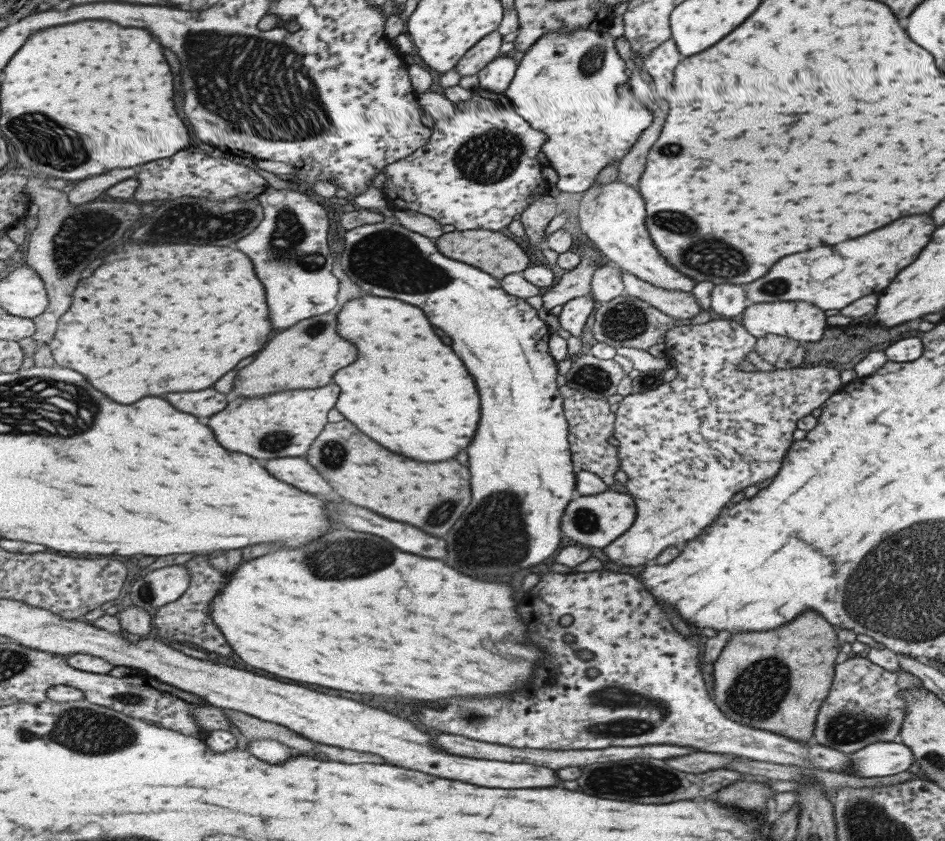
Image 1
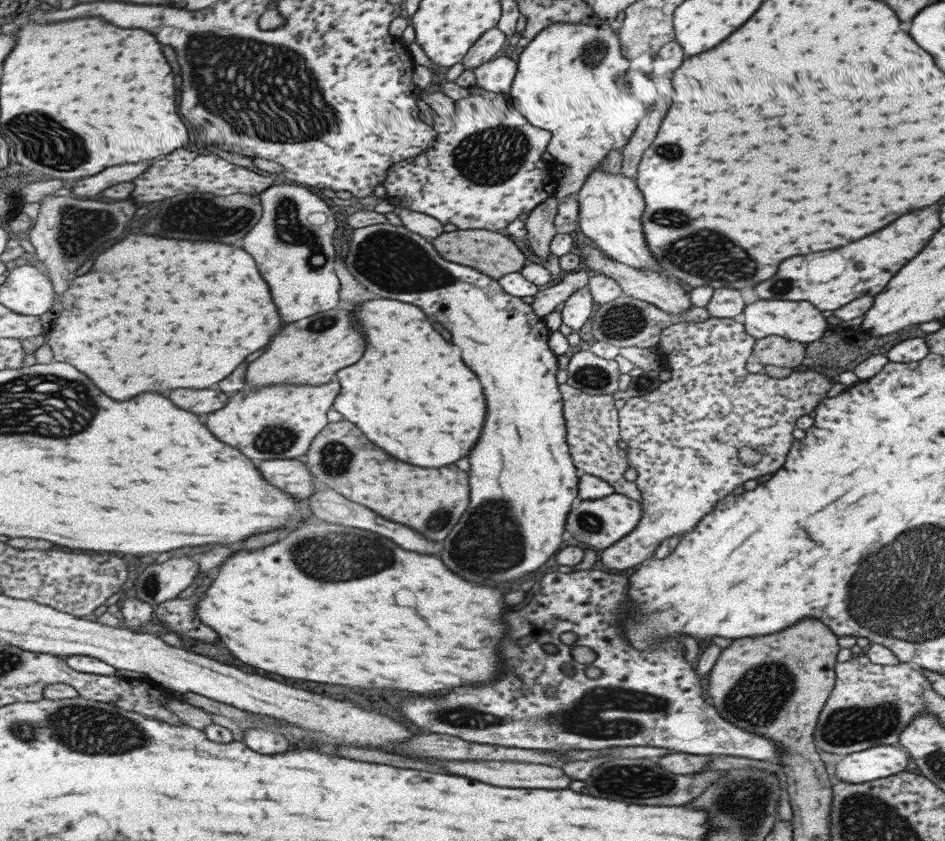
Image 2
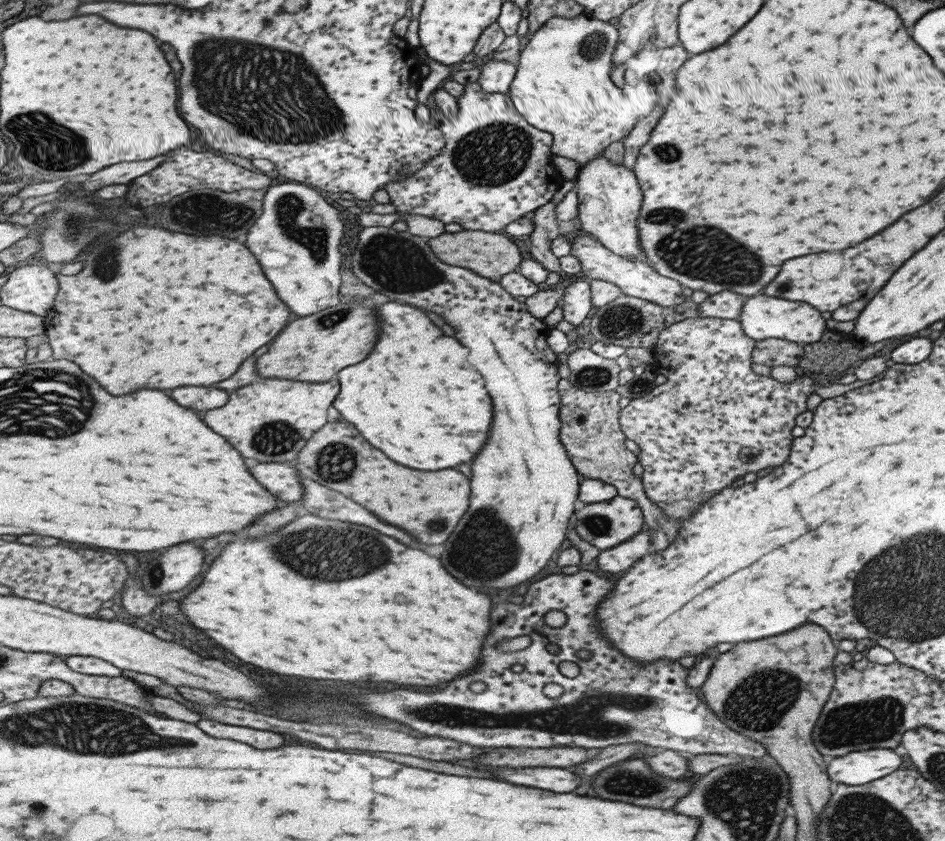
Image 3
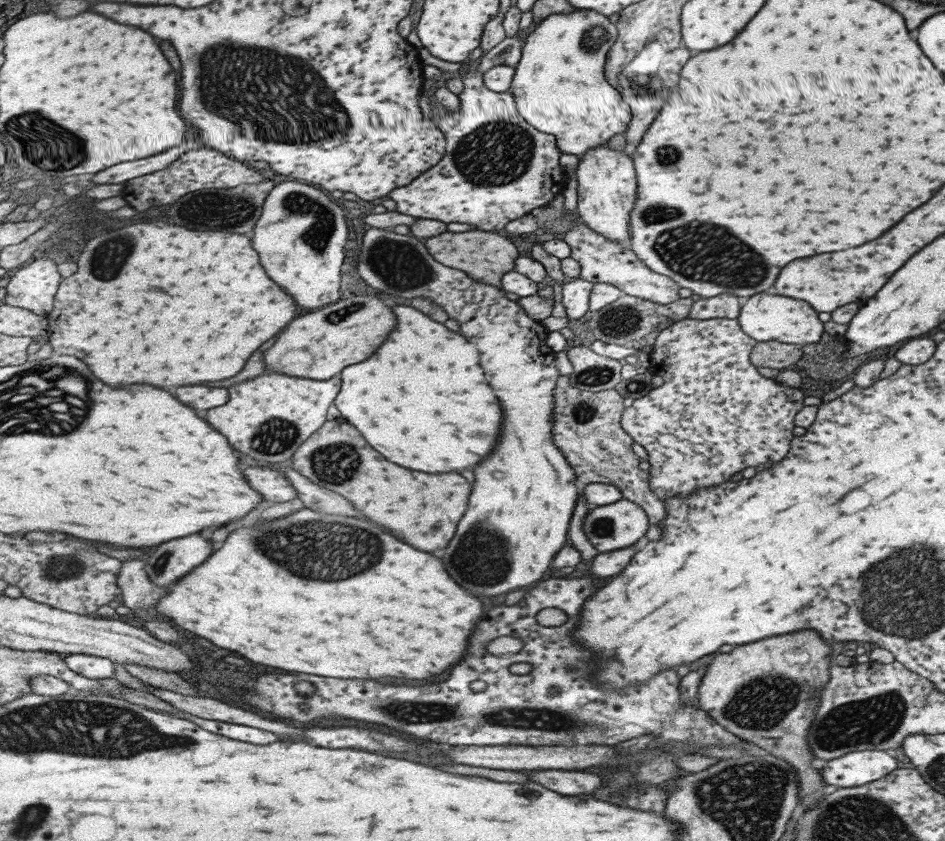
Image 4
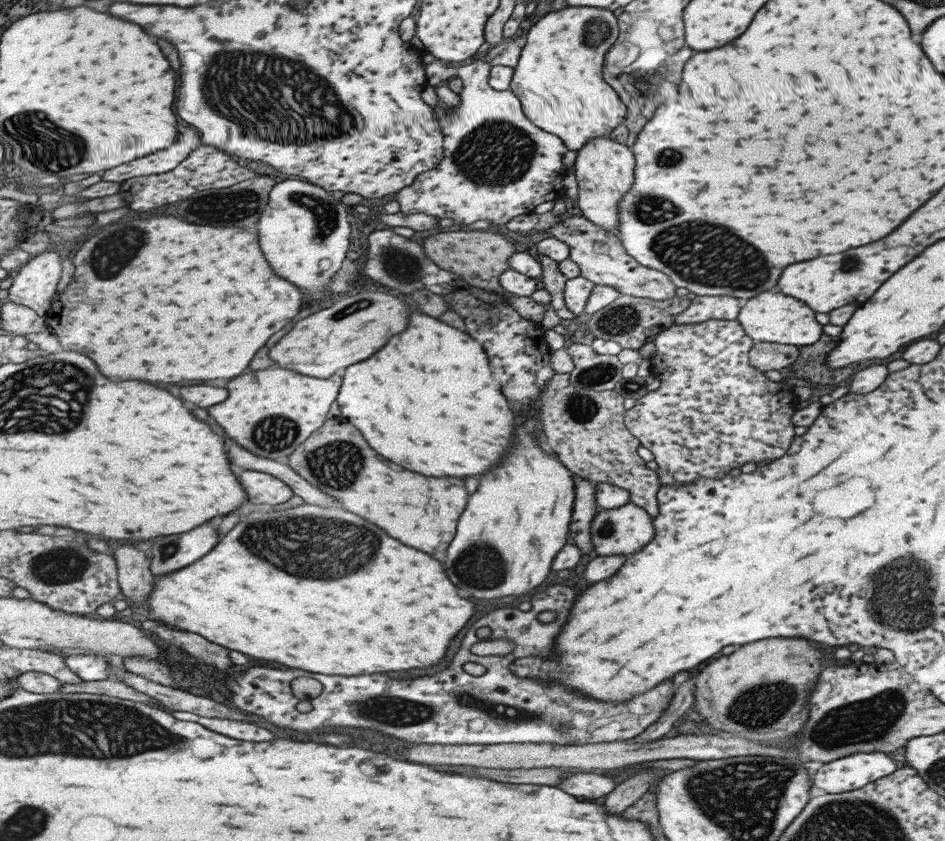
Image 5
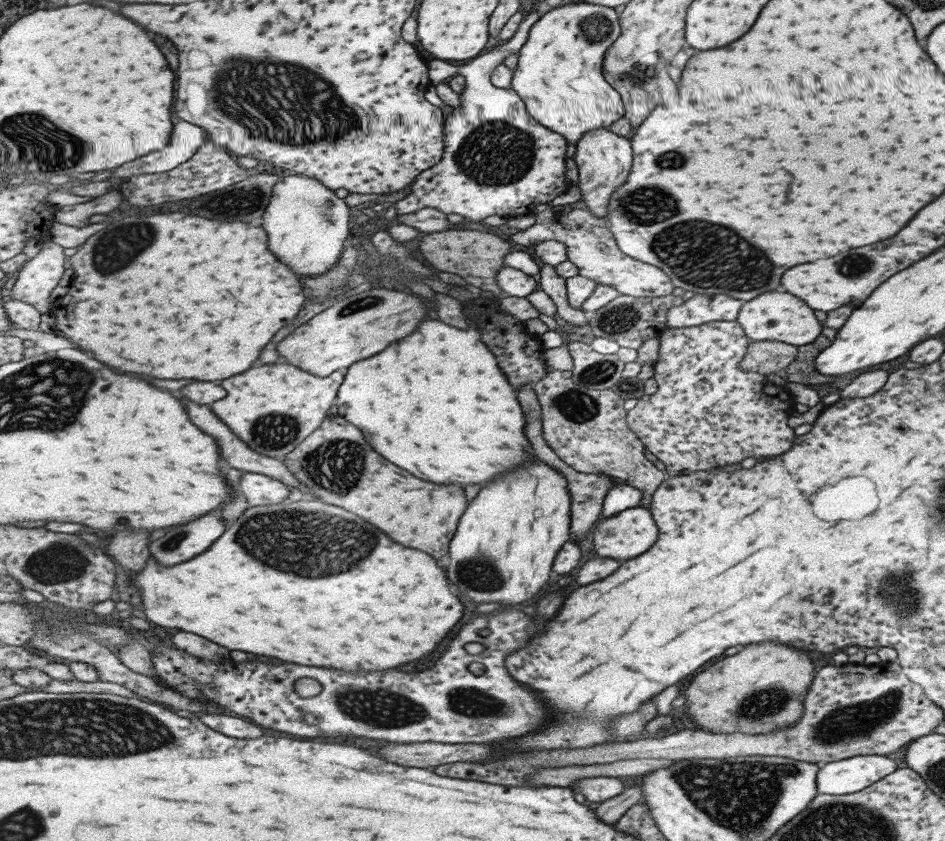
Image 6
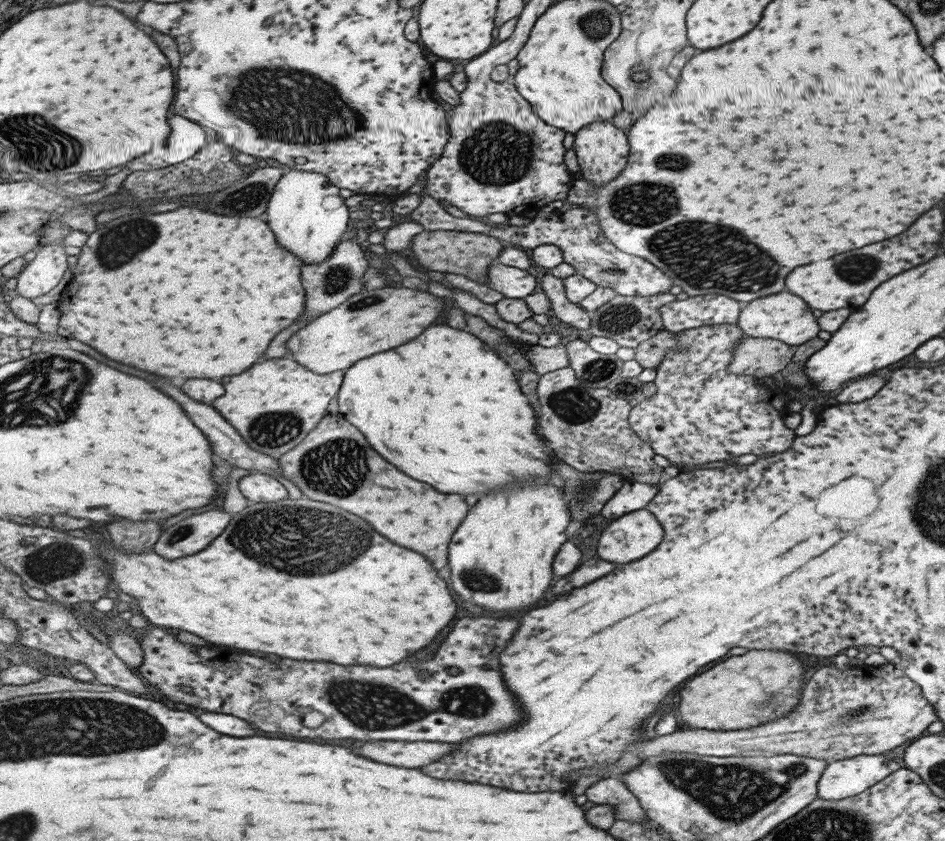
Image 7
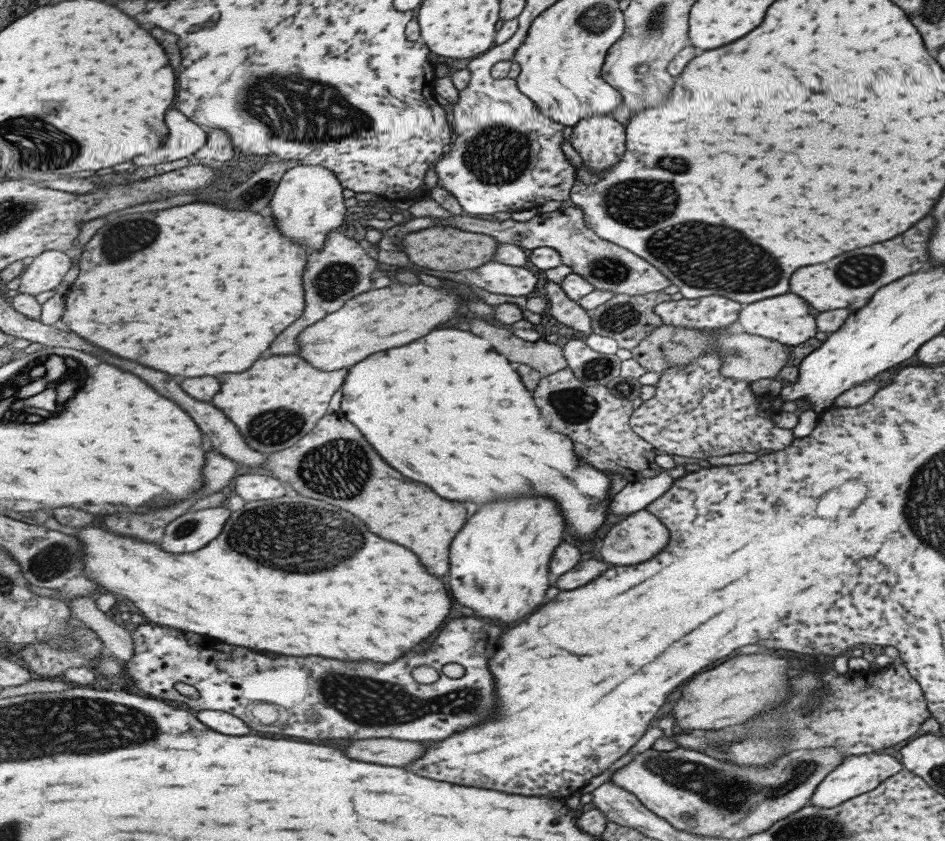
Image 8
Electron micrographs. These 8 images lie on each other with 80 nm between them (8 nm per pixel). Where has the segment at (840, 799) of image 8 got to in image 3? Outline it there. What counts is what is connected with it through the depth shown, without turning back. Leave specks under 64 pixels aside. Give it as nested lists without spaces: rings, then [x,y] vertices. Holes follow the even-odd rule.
[[[889,748],[853,751],[835,757],[826,765],[829,780],[849,786],[859,786],[895,772],[901,766],[901,756]]]

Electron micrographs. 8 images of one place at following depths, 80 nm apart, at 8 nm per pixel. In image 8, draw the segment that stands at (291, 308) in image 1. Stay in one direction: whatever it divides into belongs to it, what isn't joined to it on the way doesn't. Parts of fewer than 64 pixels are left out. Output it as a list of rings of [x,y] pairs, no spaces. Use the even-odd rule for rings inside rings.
[[[323,164],[297,165],[284,174],[276,188],[271,201],[273,216],[277,216],[277,224],[285,228],[285,234],[303,244],[309,252],[322,250],[328,236],[340,230],[347,218],[343,188],[339,176],[331,168]]]

